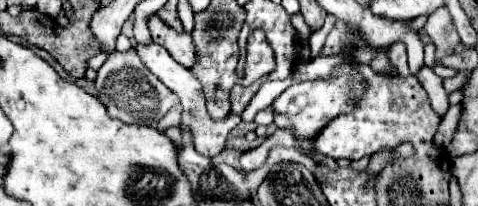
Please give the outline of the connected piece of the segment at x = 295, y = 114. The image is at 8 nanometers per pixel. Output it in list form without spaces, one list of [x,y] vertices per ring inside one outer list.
[[[344,62],[344,64],[340,64],[338,68],[334,68],[332,74],[330,74],[326,80],[292,84],[288,90],[284,90],[284,92],[272,102],[274,126],[278,126],[278,128],[294,126],[296,138],[304,138],[304,142],[298,142],[298,146],[304,148],[304,150],[314,150],[314,148],[310,146],[310,140],[320,132],[320,128],[324,128],[326,122],[332,120],[336,114],[342,114],[342,112],[352,110],[350,98],[362,94],[362,84],[360,84],[360,80],[362,80],[362,78],[356,74],[356,70],[350,66],[350,62]]]

